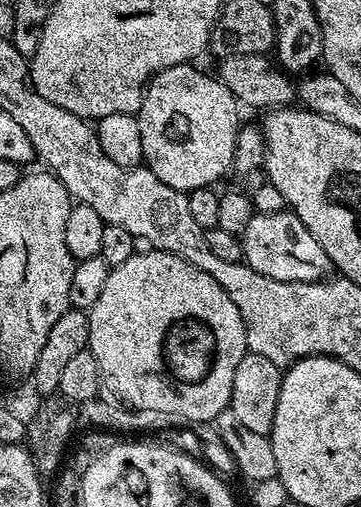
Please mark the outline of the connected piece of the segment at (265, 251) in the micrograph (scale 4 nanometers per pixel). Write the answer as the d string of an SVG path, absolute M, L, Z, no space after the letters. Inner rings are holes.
M289 209L256 213L252 217L252 221L248 221L248 229L246 234L241 236L241 241L246 266L264 277L272 277L272 281L317 283L325 280L331 274L332 264L328 253L324 253L324 249L320 249L320 241L316 241L316 237L312 237L312 233L308 233L304 221L300 221L300 217L296 217L294 212Z

